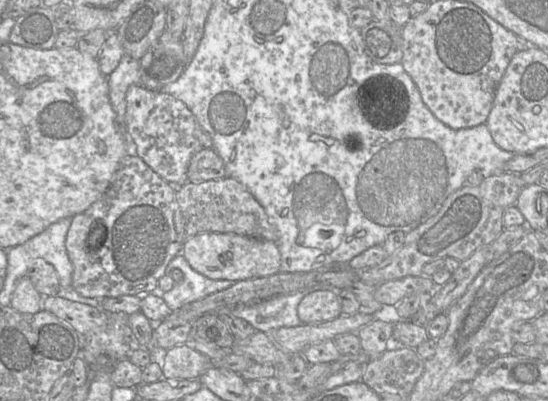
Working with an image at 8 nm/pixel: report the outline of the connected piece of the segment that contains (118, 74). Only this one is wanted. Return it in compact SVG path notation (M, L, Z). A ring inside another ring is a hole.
M127 54L108 76L109 98L117 115L117 123L125 131L126 92L131 85L140 84L140 60Z

